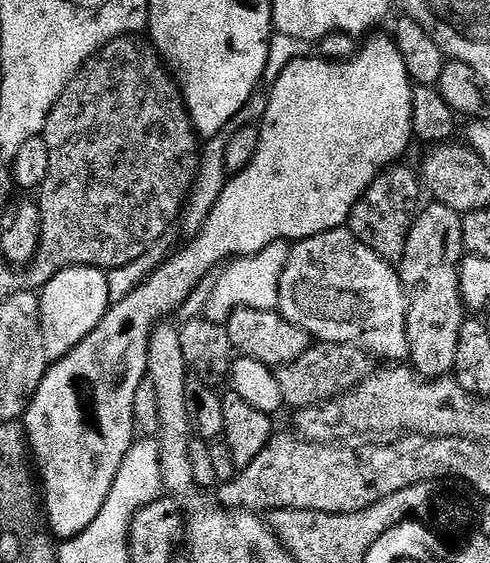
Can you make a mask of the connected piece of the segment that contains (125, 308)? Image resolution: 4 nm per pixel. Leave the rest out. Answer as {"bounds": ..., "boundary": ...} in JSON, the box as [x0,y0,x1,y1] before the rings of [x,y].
{"bounds":[22,36,414,539],"boundary":[[[391,36],[390,38],[376,37],[373,41],[366,42],[364,50],[357,57],[350,58],[349,61],[327,61],[326,58],[316,57],[316,55],[300,57],[285,67],[280,77],[270,85],[270,91],[272,91],[272,94],[267,94],[266,113],[262,124],[259,126],[260,146],[254,155],[254,159],[241,173],[235,174],[227,182],[221,197],[214,203],[213,209],[205,219],[199,232],[192,237],[193,241],[185,249],[178,250],[173,257],[171,254],[167,260],[156,266],[154,272],[137,289],[130,291],[130,295],[126,295],[126,299],[117,301],[113,305],[109,299],[108,273],[101,266],[92,263],[69,265],[60,273],[56,273],[51,280],[46,281],[39,292],[43,339],[46,343],[49,360],[52,360],[52,362],[49,364],[48,373],[42,379],[38,391],[32,397],[28,410],[24,413],[22,424],[25,433],[28,434],[30,453],[34,458],[35,468],[38,470],[39,480],[42,482],[42,504],[46,510],[48,528],[52,530],[57,538],[71,539],[77,537],[82,531],[86,531],[86,527],[90,527],[90,523],[94,523],[94,519],[98,519],[98,511],[102,511],[102,503],[106,503],[106,495],[110,495],[110,487],[114,487],[118,467],[122,467],[122,459],[126,459],[126,451],[130,451],[133,441],[137,440],[138,426],[136,424],[136,412],[134,411],[134,399],[138,395],[138,387],[148,377],[148,348],[150,347],[153,329],[166,318],[169,318],[166,316],[175,314],[180,305],[186,303],[188,297],[199,287],[202,281],[210,277],[211,269],[214,268],[213,270],[215,270],[221,263],[227,262],[229,259],[257,253],[262,247],[266,247],[275,241],[287,239],[289,242],[295,243],[303,241],[305,237],[313,237],[340,226],[347,226],[356,205],[367,189],[370,188],[372,181],[379,177],[384,170],[396,165],[403,158],[400,156],[407,151],[408,144],[414,141],[412,122],[414,80],[409,72],[409,62],[406,60],[406,55]]]}

